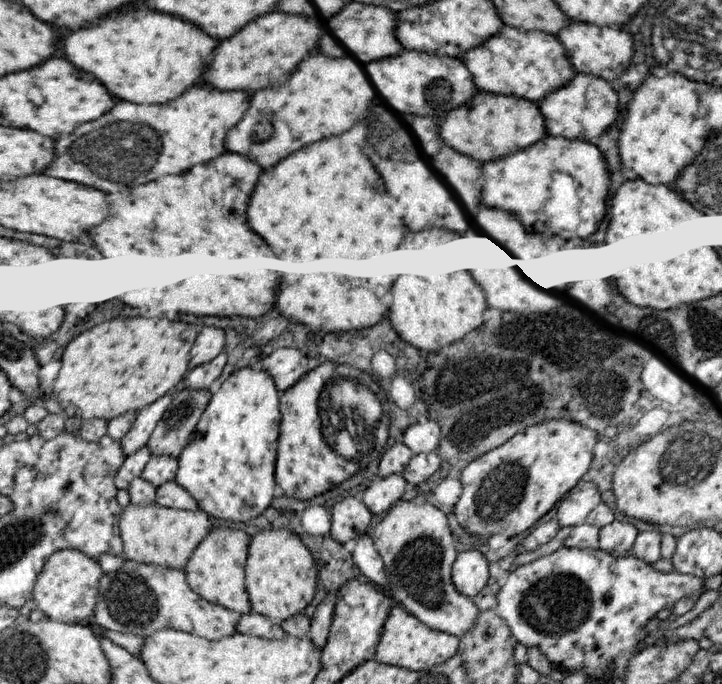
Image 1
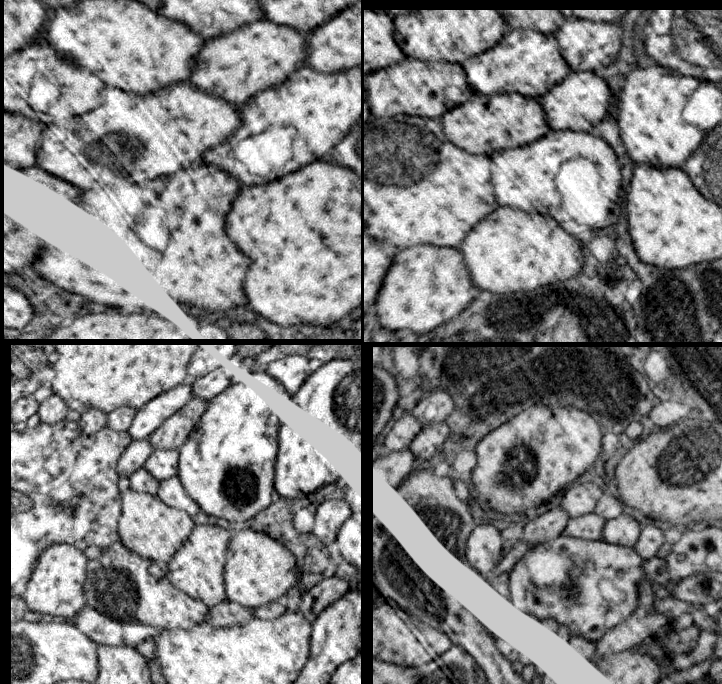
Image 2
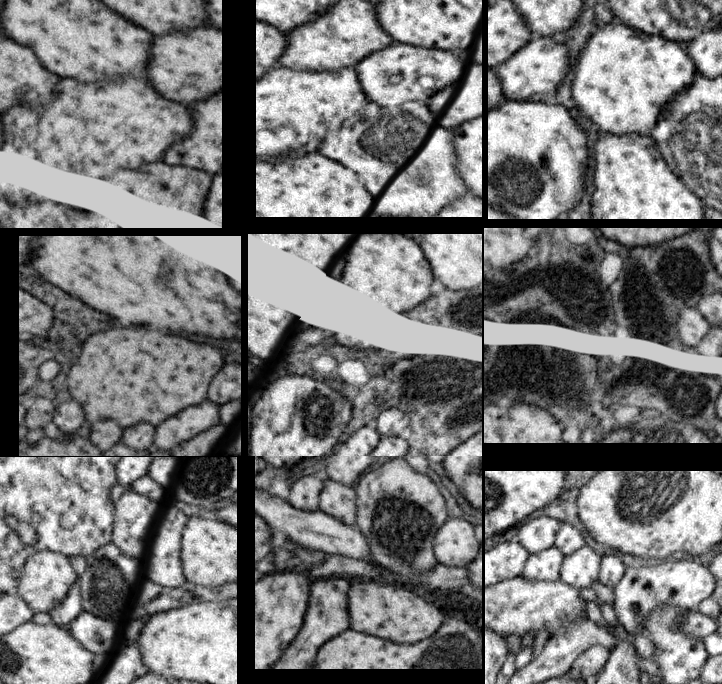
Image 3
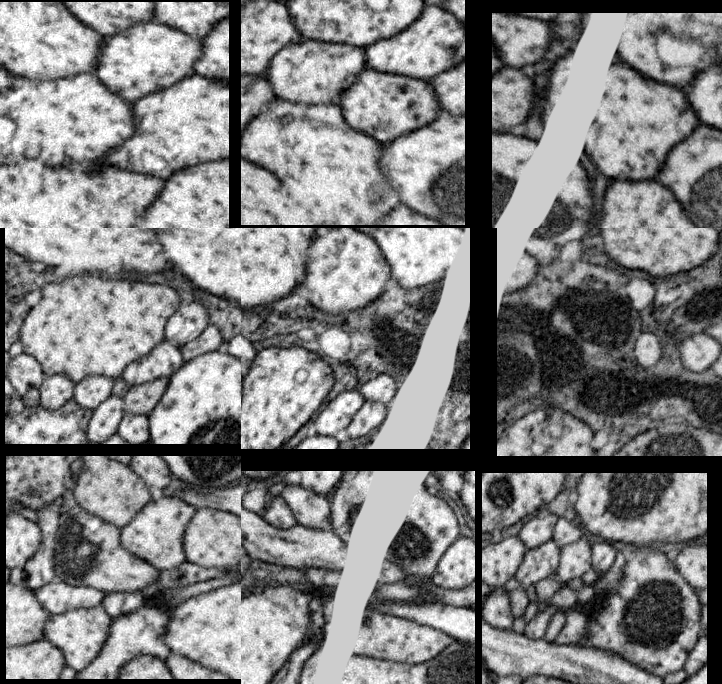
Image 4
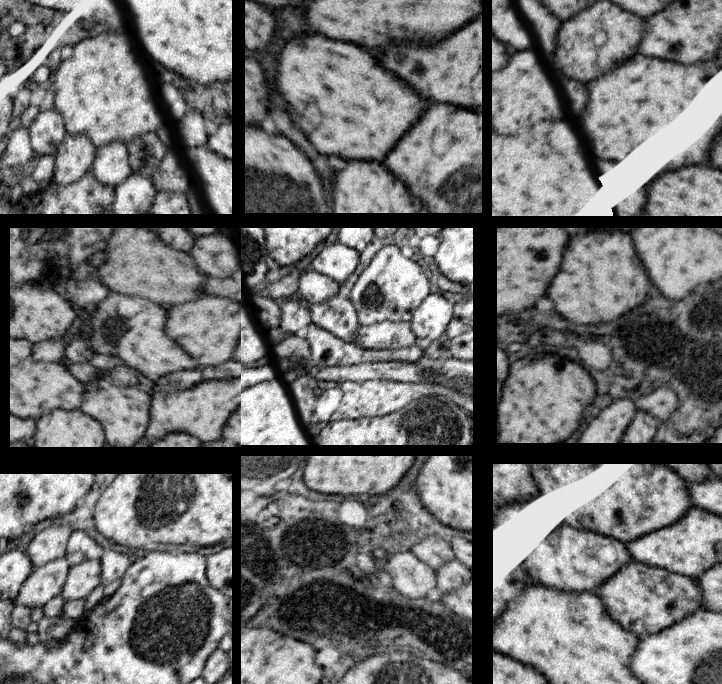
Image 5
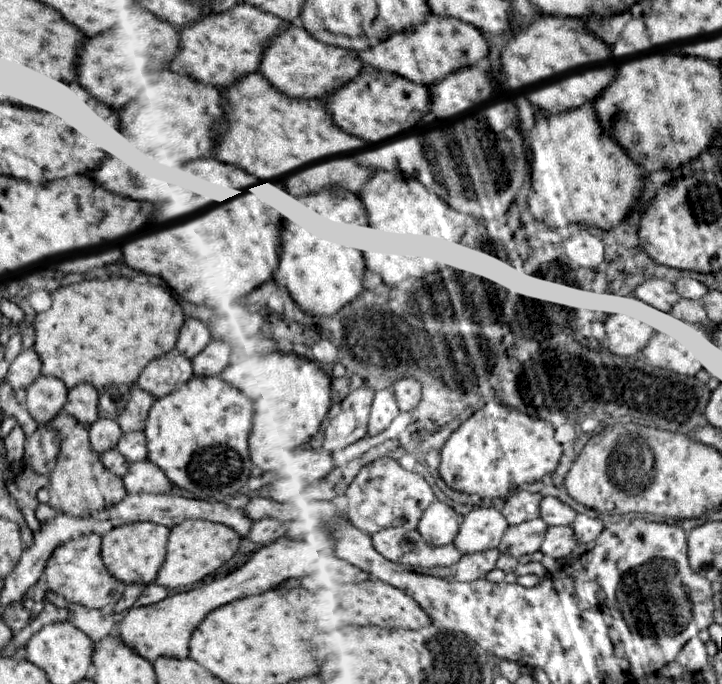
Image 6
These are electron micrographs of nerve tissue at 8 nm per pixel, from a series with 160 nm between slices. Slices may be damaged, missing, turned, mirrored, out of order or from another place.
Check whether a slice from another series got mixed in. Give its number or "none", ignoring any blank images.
none

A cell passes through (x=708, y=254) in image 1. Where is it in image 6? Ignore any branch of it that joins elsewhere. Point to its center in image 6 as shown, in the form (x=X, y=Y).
(x=574, y=173)

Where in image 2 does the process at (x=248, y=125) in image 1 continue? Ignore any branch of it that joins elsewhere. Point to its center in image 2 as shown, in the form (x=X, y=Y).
(x=323, y=108)

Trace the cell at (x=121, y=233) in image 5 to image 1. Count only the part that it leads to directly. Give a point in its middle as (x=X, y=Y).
(x=153, y=536)

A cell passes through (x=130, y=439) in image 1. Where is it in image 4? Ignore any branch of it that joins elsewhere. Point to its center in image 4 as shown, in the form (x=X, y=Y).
(x=162, y=363)

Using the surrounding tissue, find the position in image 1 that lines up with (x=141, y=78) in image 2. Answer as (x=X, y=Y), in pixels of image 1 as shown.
(x=126, y=83)

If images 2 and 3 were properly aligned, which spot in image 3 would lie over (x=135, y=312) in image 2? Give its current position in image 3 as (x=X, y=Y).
(x=168, y=337)

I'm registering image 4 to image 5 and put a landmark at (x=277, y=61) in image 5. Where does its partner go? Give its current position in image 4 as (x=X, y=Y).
(x=516, y=68)

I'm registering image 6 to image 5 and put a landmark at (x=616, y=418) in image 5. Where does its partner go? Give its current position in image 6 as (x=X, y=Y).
(x=361, y=417)

